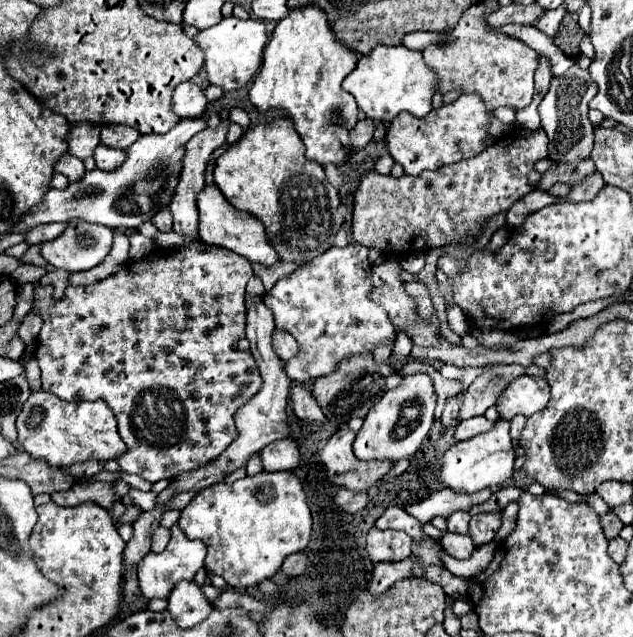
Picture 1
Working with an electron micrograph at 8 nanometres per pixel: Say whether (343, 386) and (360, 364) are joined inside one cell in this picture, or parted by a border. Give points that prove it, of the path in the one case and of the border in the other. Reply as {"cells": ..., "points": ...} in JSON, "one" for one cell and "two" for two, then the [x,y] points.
{"cells":"one","points":[[353,375]]}

